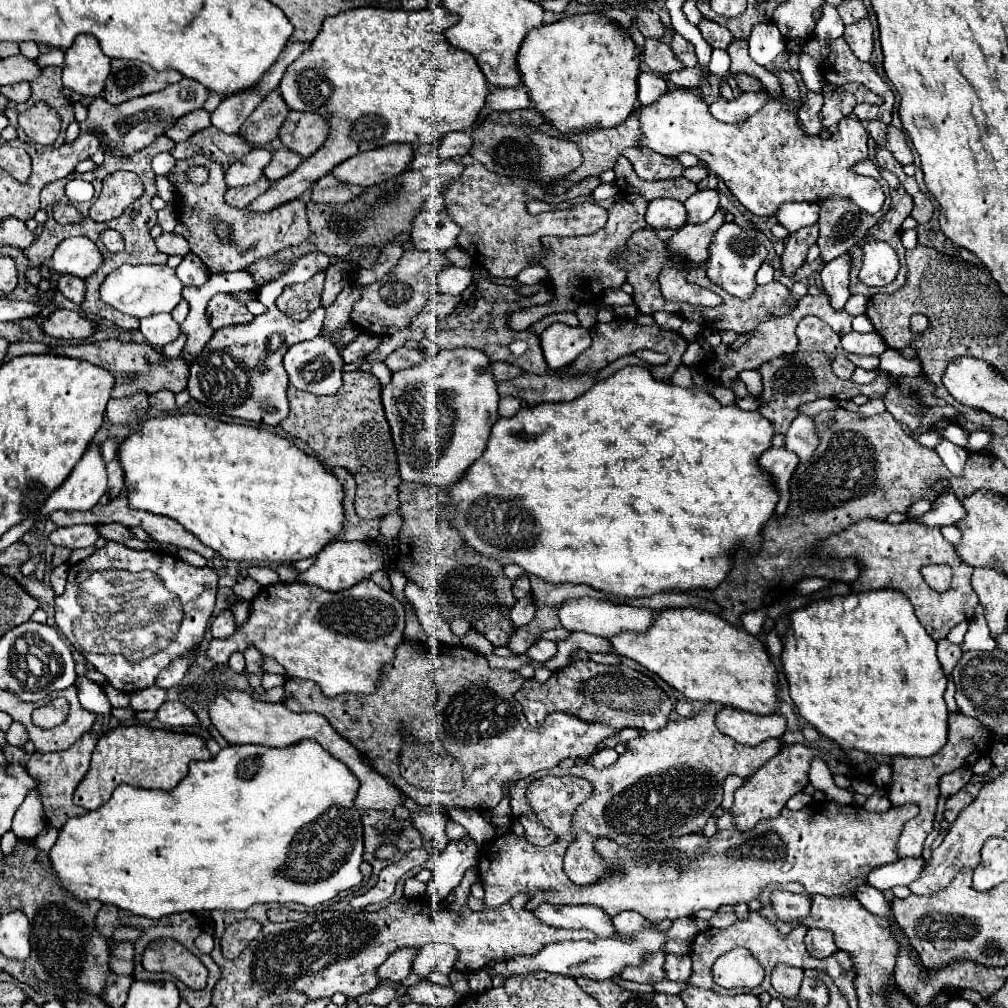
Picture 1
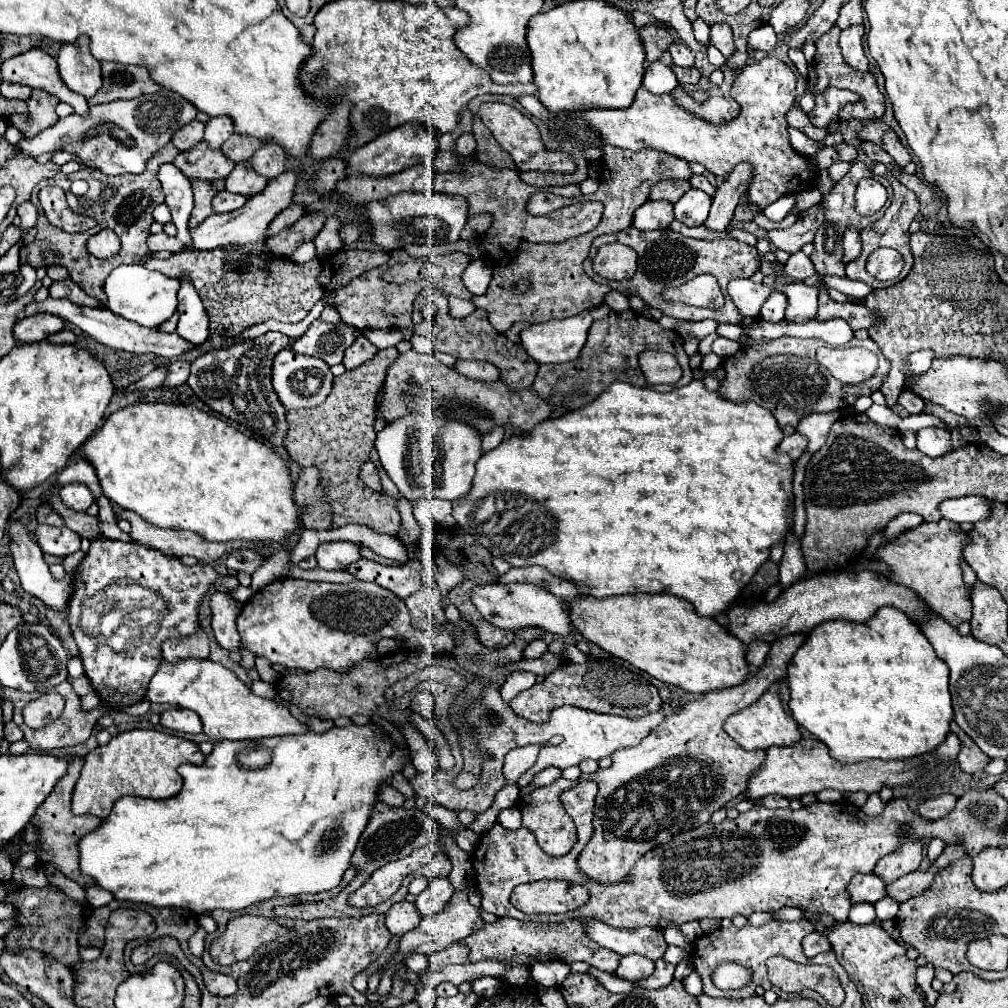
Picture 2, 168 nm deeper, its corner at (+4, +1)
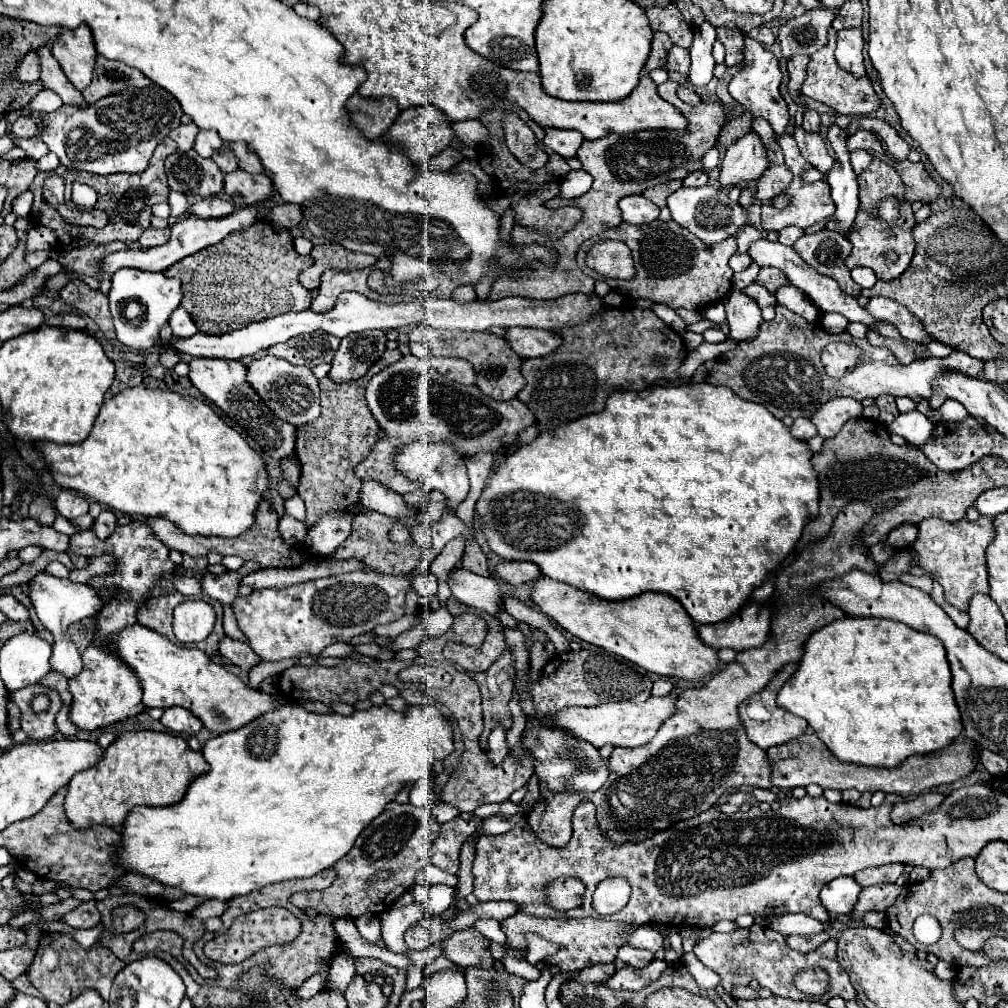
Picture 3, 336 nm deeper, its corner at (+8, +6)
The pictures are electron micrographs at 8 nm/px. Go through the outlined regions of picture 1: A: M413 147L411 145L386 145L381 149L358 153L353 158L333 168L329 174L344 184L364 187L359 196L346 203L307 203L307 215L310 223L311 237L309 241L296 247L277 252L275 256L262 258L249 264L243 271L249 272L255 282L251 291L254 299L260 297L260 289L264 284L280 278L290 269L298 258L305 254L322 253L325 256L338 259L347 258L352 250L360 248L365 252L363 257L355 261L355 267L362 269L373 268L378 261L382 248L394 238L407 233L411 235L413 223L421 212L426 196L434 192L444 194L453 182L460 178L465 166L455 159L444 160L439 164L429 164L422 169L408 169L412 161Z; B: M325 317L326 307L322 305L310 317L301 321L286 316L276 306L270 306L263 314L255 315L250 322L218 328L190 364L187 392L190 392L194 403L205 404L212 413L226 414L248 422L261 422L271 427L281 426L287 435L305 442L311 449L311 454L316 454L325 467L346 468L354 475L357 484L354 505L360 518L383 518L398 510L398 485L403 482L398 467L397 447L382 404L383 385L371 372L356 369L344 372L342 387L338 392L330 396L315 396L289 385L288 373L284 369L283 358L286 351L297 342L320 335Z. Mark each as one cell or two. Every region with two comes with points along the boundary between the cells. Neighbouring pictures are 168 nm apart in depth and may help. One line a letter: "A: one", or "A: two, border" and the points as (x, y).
A: two, border (408, 169), (402, 170), (381, 182), (364, 187)
B: two, border (289, 385), (286, 388), (288, 413), (279, 425)

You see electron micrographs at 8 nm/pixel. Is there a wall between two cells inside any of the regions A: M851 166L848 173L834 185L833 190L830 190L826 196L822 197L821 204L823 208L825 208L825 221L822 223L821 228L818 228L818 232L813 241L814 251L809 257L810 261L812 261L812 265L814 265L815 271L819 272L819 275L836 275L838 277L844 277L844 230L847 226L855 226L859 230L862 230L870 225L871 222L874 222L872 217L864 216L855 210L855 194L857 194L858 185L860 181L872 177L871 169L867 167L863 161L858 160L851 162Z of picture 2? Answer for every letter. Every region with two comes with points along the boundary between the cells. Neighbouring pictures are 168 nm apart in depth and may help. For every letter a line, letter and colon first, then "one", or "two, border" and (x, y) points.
A: one

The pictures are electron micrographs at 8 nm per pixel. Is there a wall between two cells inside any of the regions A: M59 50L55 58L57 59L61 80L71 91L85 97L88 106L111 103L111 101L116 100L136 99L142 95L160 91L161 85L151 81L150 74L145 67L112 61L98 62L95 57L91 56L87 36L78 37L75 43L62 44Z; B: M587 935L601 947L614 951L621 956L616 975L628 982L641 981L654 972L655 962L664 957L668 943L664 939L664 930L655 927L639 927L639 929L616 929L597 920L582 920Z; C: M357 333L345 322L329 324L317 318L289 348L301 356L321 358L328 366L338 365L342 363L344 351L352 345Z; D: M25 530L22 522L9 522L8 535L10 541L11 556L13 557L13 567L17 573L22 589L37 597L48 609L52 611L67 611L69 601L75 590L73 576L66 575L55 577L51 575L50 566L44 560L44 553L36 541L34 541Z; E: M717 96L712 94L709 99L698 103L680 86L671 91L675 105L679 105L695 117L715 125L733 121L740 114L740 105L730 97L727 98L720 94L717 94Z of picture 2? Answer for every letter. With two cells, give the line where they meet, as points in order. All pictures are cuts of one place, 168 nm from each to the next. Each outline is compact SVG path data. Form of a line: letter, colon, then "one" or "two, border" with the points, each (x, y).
A: two, border (99, 62), (101, 84), (93, 95), (87, 99)
B: two, border (621, 956), (637, 953), (650, 958), (654, 962)
C: one
D: one
E: one

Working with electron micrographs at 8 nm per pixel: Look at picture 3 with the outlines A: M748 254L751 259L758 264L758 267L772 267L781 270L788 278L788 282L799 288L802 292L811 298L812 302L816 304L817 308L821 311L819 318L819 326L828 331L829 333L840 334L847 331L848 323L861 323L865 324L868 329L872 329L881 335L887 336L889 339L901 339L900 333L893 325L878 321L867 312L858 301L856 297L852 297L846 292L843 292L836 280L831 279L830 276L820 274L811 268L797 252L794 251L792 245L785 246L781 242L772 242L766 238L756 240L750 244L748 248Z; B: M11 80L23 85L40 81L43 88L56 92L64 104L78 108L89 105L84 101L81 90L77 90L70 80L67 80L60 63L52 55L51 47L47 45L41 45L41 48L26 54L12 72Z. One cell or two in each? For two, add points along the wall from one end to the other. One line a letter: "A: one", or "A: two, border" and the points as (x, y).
A: two, border (821, 313), (823, 311), (836, 312), (849, 322)
B: two, border (35, 50), (40, 70), (39, 80)

